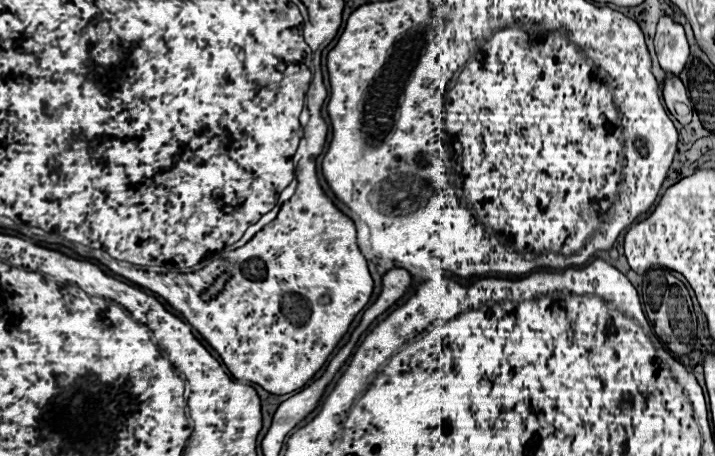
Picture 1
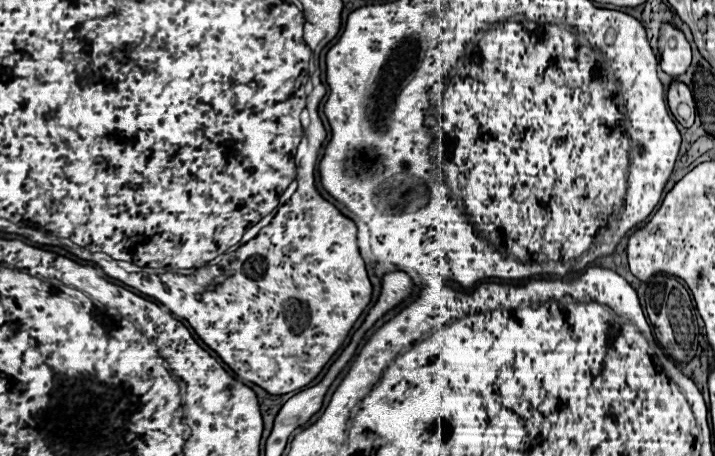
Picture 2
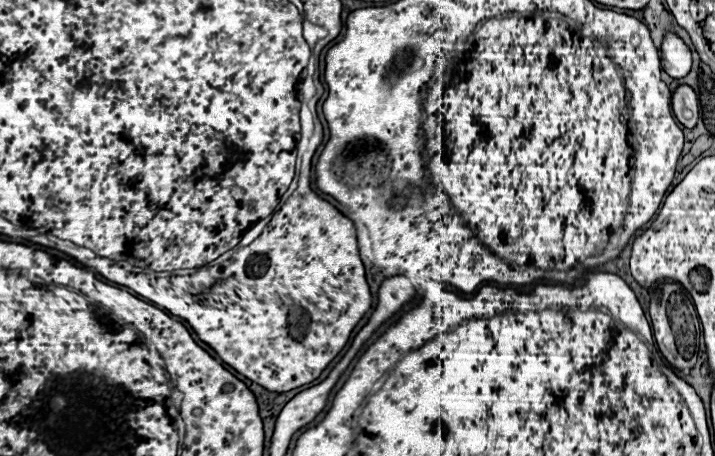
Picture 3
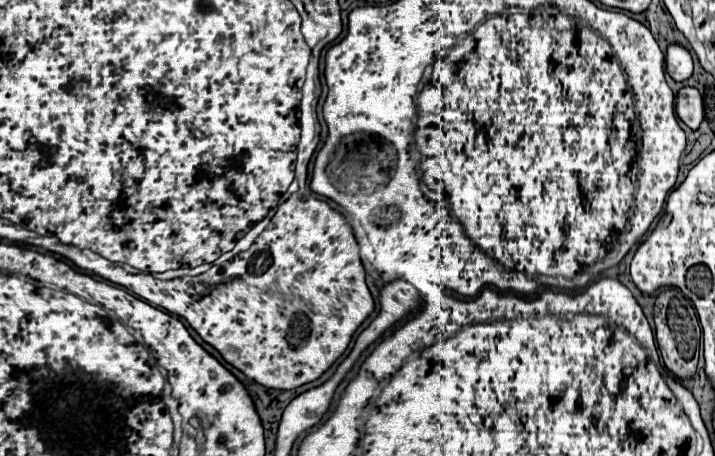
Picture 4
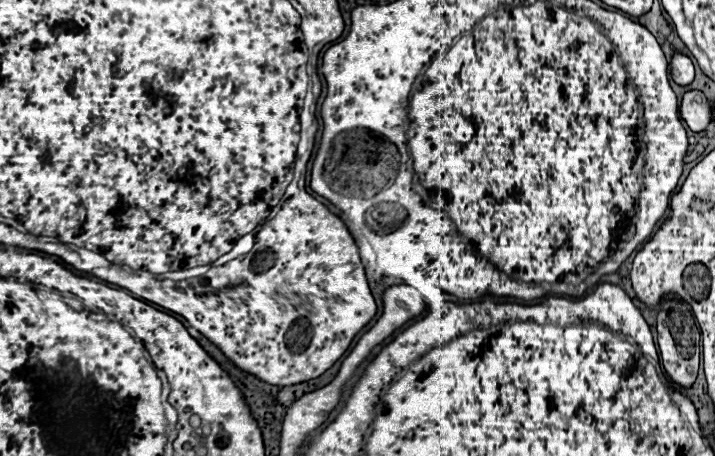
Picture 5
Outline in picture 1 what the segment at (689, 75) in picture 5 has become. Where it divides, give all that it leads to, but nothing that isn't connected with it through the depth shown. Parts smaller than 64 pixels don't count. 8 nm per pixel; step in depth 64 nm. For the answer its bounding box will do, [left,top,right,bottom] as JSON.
[654,16,690,76]

